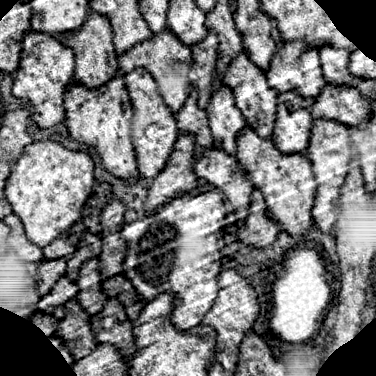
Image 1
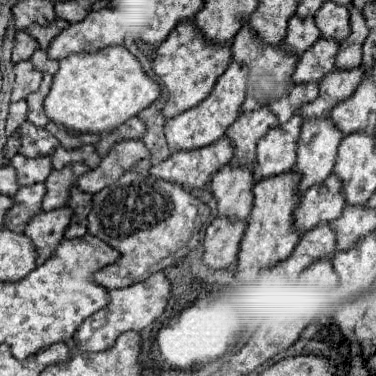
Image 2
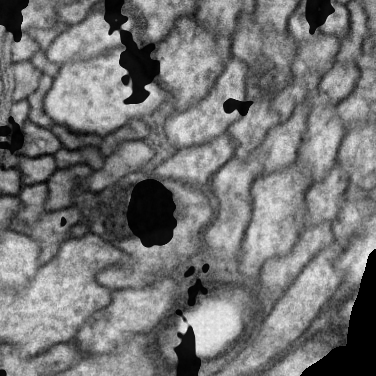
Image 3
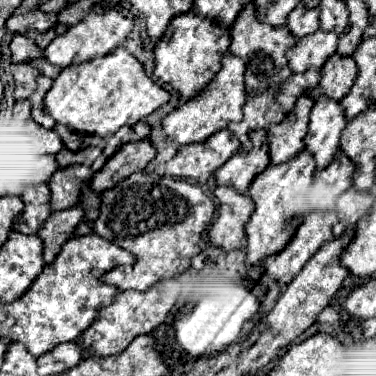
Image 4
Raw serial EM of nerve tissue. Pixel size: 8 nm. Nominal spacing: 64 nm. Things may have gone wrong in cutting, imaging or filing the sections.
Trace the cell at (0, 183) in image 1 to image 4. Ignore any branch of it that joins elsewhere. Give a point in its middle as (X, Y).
(99, 34)

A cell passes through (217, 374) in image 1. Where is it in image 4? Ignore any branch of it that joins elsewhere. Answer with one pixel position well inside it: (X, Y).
(135, 313)

